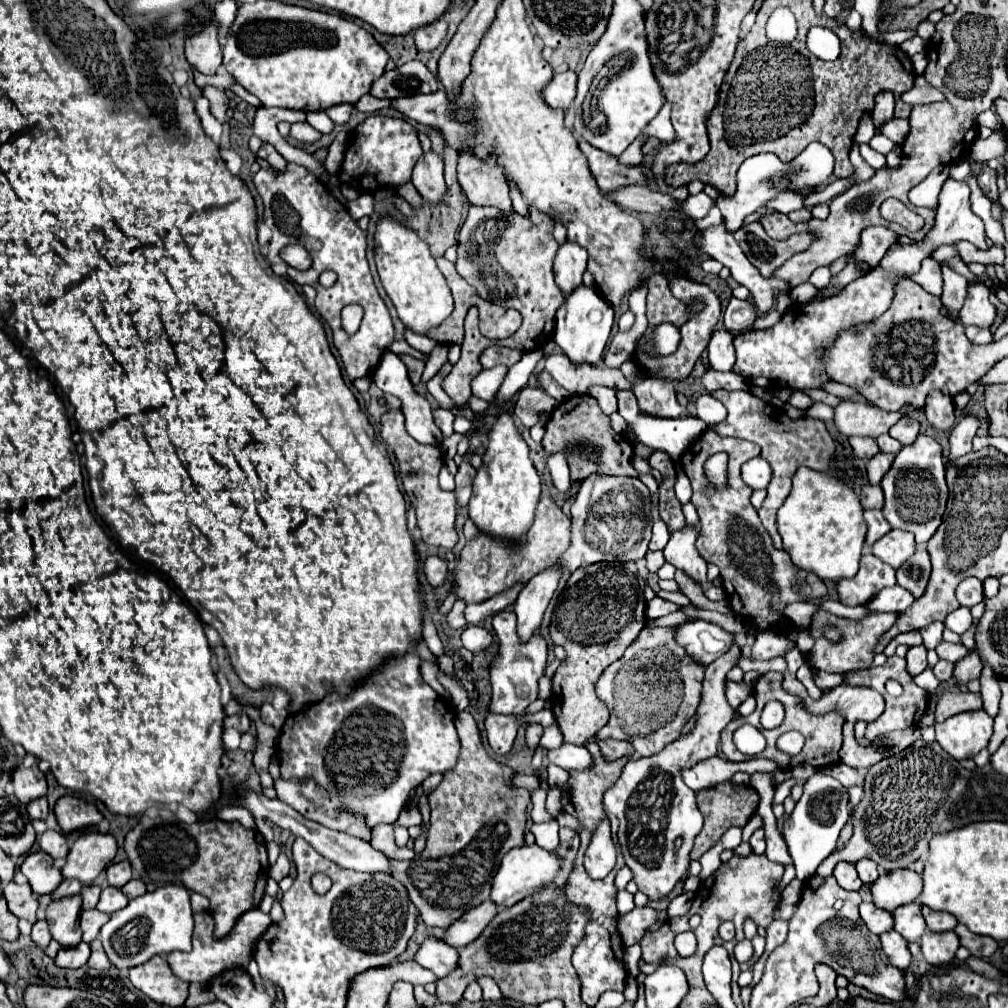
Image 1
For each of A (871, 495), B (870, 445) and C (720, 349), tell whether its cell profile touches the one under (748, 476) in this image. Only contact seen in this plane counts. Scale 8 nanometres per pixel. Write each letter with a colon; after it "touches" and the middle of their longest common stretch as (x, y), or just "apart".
A: apart
B: apart
C: apart

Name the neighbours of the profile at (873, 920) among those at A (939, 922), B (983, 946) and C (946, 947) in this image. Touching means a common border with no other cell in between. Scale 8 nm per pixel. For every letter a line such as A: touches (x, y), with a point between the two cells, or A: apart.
A: apart
B: apart
C: apart

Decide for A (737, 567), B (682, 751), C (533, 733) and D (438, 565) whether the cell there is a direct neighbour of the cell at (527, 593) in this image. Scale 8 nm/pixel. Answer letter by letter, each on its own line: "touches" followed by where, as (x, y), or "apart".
A: apart
B: apart
C: apart
D: apart

